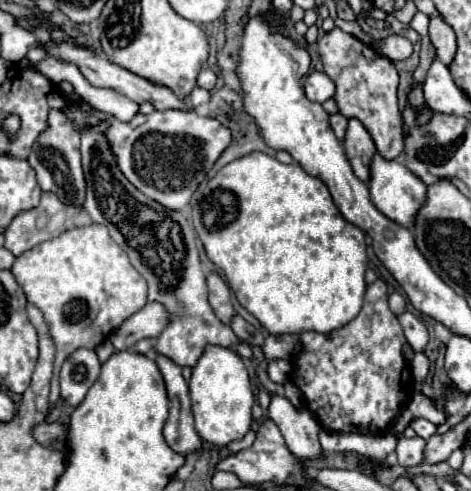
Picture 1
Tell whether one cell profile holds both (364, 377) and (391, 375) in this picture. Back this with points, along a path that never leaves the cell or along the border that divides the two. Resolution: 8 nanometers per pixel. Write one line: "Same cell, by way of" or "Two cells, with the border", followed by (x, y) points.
Same cell, by way of (373, 368)

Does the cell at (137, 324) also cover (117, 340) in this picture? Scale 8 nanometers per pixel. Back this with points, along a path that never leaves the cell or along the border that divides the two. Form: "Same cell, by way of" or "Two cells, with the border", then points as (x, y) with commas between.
Same cell, by way of (123, 335)

